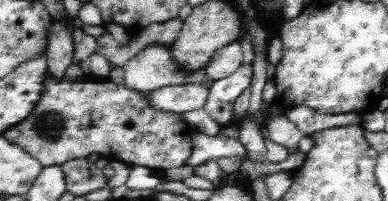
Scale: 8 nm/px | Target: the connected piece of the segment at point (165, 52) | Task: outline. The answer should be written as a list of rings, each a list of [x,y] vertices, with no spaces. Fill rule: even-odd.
[[[152,46],[131,59],[122,69],[122,85],[127,89],[149,92],[167,85],[211,84],[205,69],[181,76],[171,60],[171,48]]]

